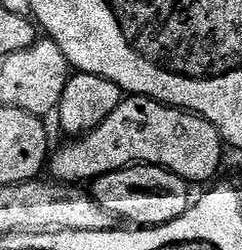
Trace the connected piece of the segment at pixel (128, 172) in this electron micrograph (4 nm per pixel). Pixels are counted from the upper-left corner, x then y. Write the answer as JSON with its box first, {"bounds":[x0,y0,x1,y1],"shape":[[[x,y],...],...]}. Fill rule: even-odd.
{"bounds":[90,166,190,228],"shape":[[[128,166],[124,170],[115,170],[109,174],[103,174],[101,178],[95,179],[91,183],[90,193],[96,202],[102,206],[106,212],[110,212],[118,220],[126,221],[136,228],[155,228],[164,226],[167,222],[172,222],[178,216],[182,216],[188,211],[190,197],[188,198],[189,183],[178,177],[174,172],[163,170],[160,166]]]}

